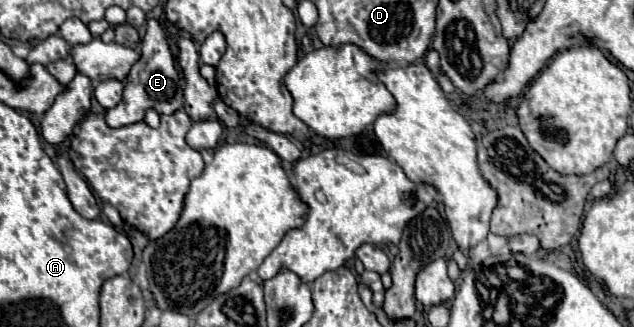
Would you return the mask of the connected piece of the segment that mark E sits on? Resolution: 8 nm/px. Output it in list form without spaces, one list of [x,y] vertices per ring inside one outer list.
[[[155,18],[147,20],[147,32],[145,32],[145,38],[141,40],[139,48],[141,48],[141,58],[133,64],[129,76],[125,78],[123,100],[115,108],[107,110],[107,114],[105,114],[107,124],[111,128],[141,122],[149,108],[153,108],[157,114],[173,114],[183,108],[185,82],[175,66],[175,58],[171,54],[169,42],[165,38],[165,32],[163,32],[163,26],[159,20],[155,20]]]

